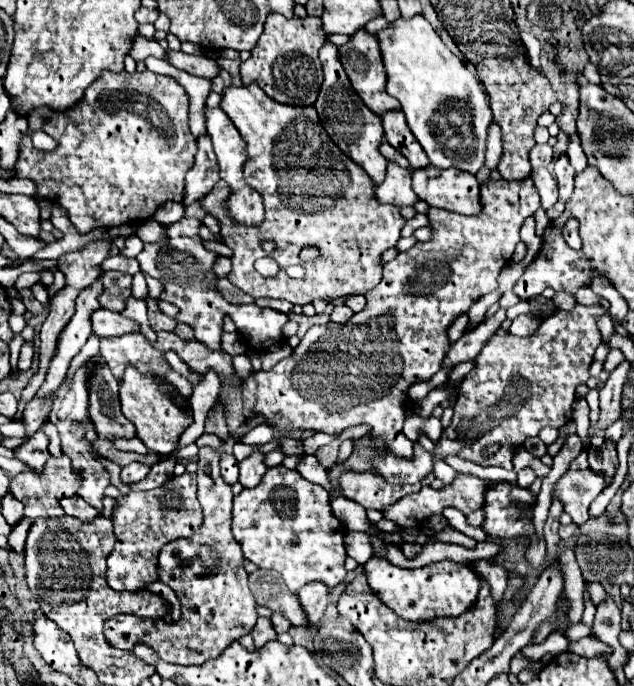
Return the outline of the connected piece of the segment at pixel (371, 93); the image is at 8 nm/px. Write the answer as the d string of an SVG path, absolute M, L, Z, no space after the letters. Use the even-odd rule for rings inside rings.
M360 30L352 36L352 40L346 46L340 46L340 60L346 68L346 74L352 82L352 88L358 92L358 96L362 98L362 102L376 114L382 116L390 110L400 110L398 100L394 100L388 92L386 92L386 68L382 64L382 52L380 52L380 44L378 38L368 34L366 30Z

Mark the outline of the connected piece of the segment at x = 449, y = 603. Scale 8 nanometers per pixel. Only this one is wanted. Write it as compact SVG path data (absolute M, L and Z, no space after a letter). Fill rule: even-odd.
M370 558L364 564L364 574L372 592L400 618L410 622L432 622L436 618L456 618L462 612L474 608L480 580L468 564L458 564L452 560L434 562L422 568L404 570L390 564L384 558Z

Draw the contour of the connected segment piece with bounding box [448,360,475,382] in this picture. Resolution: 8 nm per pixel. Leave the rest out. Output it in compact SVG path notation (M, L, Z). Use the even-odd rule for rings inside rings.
M475 361L463 362L455 366L448 377L448 380L455 382L460 378L466 376L475 367Z

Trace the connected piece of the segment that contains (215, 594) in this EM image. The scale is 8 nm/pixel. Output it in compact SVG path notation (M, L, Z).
M200 448L198 454L198 500L202 504L204 522L188 540L176 540L162 548L158 574L182 602L182 618L178 622L142 620L130 614L118 614L104 624L104 636L110 646L132 650L136 644L150 646L162 660L172 664L204 664L220 656L232 642L252 632L256 624L256 600L248 590L248 574L242 566L244 556L230 532L232 486L220 476L220 454L214 448Z

